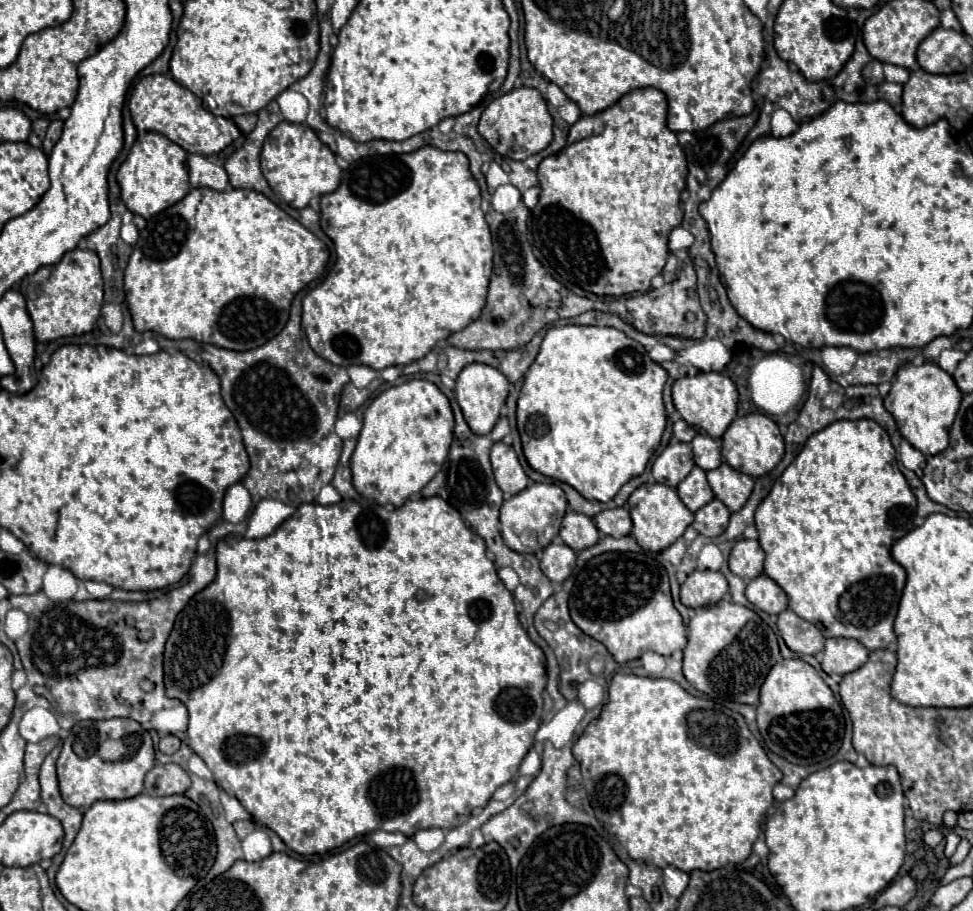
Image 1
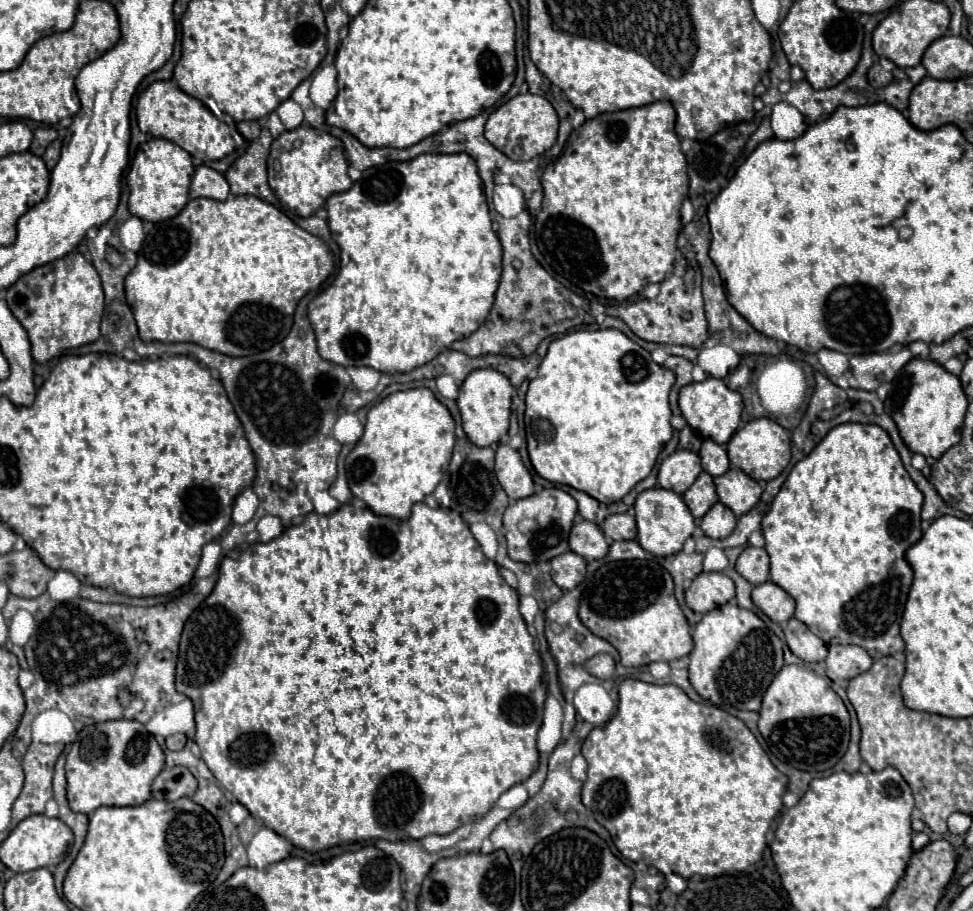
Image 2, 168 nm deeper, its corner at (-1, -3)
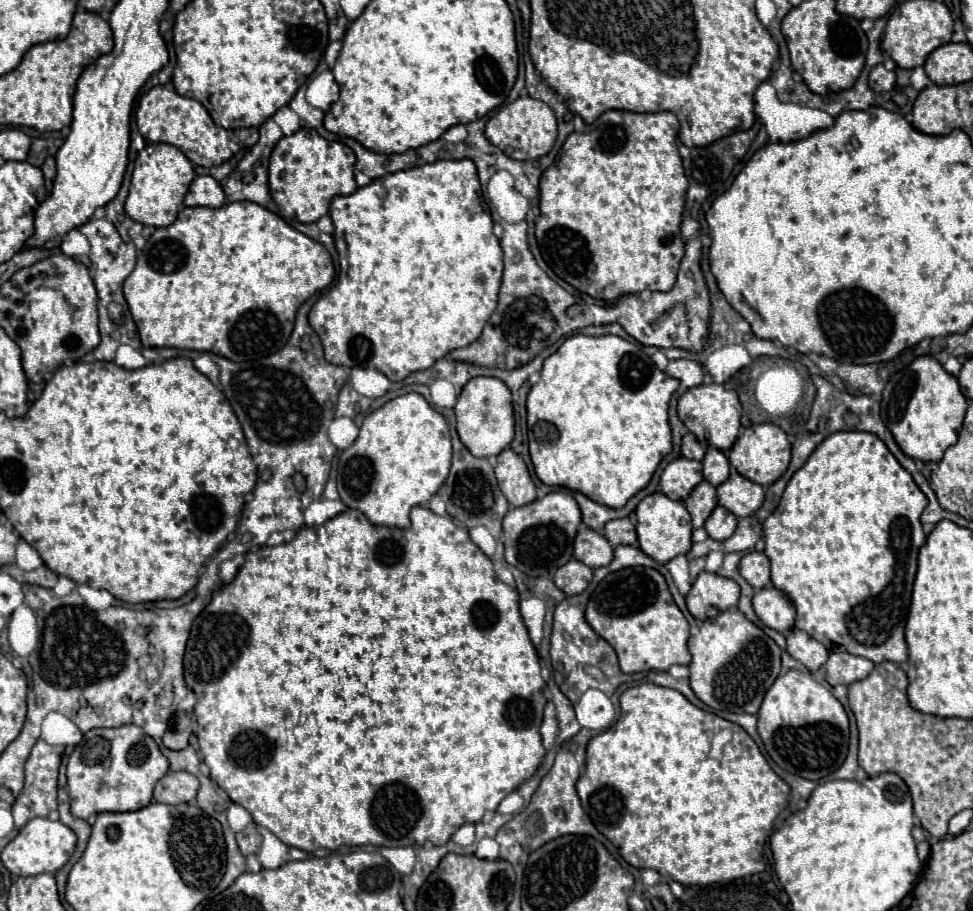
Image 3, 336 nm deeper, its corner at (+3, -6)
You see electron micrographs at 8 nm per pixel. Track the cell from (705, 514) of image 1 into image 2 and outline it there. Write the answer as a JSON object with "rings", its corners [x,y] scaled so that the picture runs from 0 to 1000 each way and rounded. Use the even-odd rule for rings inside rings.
{"rings":[[[736,552],[719,572],[719,578],[724,581],[724,585],[732,592],[744,592],[748,589],[754,578],[756,578],[756,565],[752,563],[752,559],[748,559],[742,552]]]}

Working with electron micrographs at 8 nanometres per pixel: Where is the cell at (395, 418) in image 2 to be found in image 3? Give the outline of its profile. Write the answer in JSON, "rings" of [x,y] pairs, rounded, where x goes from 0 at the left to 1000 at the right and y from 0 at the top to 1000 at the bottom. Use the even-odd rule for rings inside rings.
{"rings":[[[421,430],[415,435],[409,435],[382,454],[374,459],[374,465],[370,470],[370,476],[366,485],[356,492],[349,498],[347,505],[347,540],[349,549],[358,558],[366,558],[378,566],[382,575],[388,577],[407,577],[407,580],[419,580],[421,577],[421,560],[430,553],[440,551],[454,529],[460,523],[465,505],[465,487],[462,487],[462,472],[452,452],[448,452],[436,435]]]}

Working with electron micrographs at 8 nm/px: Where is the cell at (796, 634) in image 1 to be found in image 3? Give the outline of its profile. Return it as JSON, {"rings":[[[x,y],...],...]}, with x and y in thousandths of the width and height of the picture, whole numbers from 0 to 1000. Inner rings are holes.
{"rings":[[[814,689],[808,694],[808,705],[810,705],[810,711],[808,711],[810,718],[820,727],[824,727],[830,735],[841,735],[851,724],[851,714],[820,689]]]}

